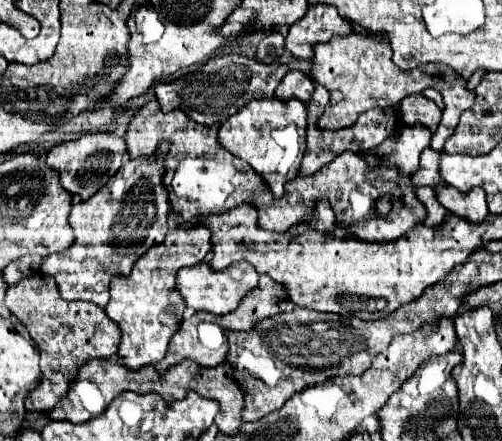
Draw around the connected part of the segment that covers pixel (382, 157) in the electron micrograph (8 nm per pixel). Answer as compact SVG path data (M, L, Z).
M400 126L396 136L390 136L384 140L384 144L370 152L362 154L370 164L386 164L386 166L398 166L400 174L412 176L418 170L420 152L430 146L432 132L424 126Z

